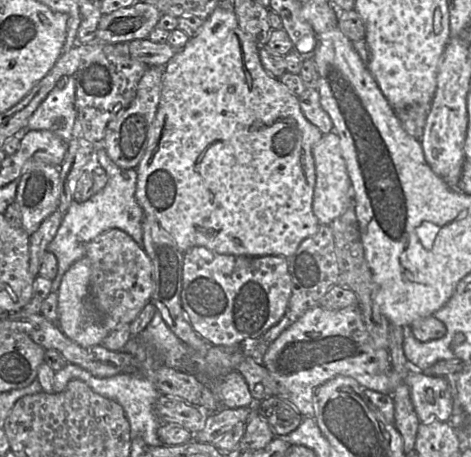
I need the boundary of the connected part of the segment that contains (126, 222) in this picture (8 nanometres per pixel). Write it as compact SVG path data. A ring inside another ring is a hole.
M102 144L98 146L97 159L108 176L106 186L85 202L73 201L71 203L55 237L48 245L48 251L54 253L58 260L58 272L52 280L51 288L51 291L56 293L66 271L73 263L85 256L86 245L101 233L112 228L118 228L129 234L143 248L142 221L144 211L135 197L137 171L134 168L124 169L119 167L108 156Z

